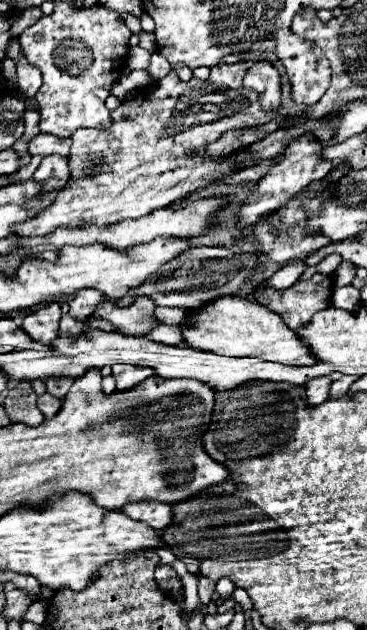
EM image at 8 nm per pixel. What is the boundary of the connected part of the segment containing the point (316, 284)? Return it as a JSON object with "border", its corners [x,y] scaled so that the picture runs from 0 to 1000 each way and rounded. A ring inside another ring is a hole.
{"border":[[[853,437],[842,446],[815,446],[777,462],[722,459],[706,481],[760,497],[787,522],[820,522],[886,484],[902,484],[902,440]]]}

